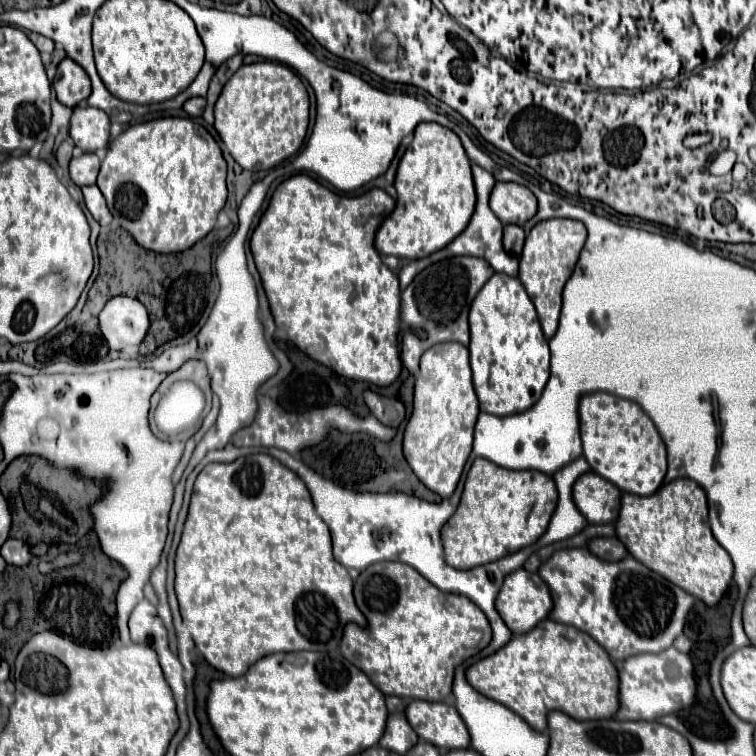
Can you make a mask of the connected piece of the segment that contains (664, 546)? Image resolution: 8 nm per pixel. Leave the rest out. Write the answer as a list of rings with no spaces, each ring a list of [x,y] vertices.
[[[689,478],[673,480],[651,496],[623,494],[615,536],[637,562],[681,586],[707,606],[715,606],[731,582],[733,564],[711,534],[705,490]]]

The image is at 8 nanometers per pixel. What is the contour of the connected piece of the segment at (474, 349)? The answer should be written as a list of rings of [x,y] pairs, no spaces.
[[[493,274],[471,304],[469,326],[473,386],[481,412],[509,416],[533,406],[549,380],[549,344],[523,284],[513,276]]]

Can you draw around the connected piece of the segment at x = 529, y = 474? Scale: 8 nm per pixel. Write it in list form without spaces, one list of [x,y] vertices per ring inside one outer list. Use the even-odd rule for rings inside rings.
[[[475,458],[459,506],[441,528],[445,562],[453,568],[469,570],[533,544],[547,530],[555,506],[557,490],[549,474],[537,470],[507,470],[485,458]]]

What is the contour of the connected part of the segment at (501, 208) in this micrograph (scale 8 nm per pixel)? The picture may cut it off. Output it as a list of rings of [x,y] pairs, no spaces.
[[[497,182],[491,190],[489,206],[503,224],[523,226],[537,212],[533,192],[515,182]]]

